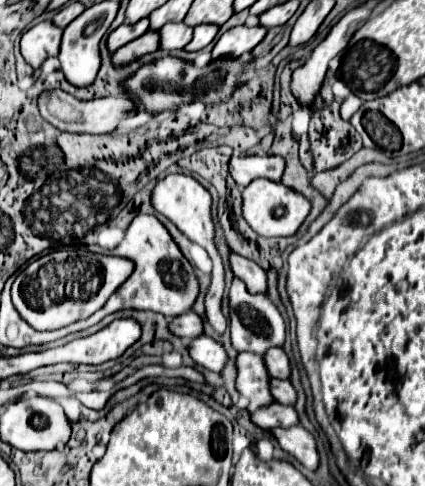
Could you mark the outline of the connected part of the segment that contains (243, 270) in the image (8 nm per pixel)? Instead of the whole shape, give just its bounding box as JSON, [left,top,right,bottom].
[229,252,267,294]

